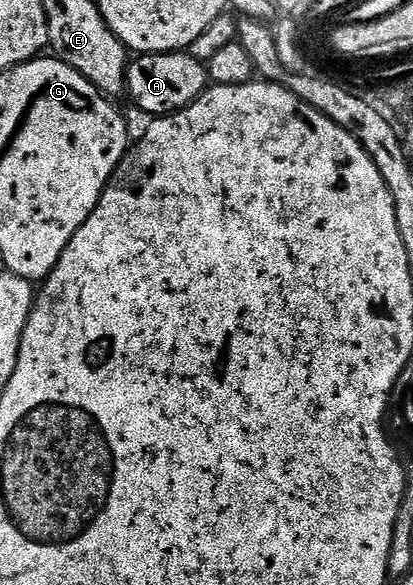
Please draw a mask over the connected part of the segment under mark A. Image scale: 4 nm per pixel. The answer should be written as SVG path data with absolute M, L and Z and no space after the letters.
M188 52L138 54L126 67L125 93L149 116L172 114L191 106L208 89L206 67Z

